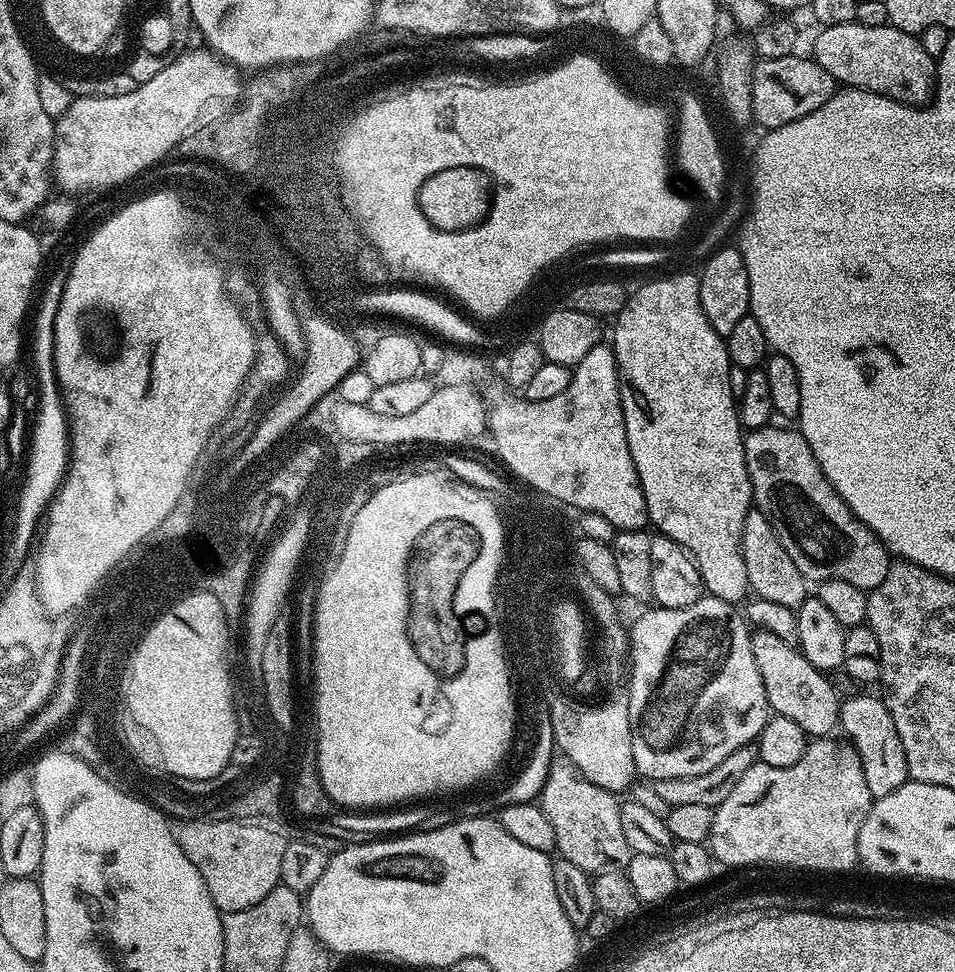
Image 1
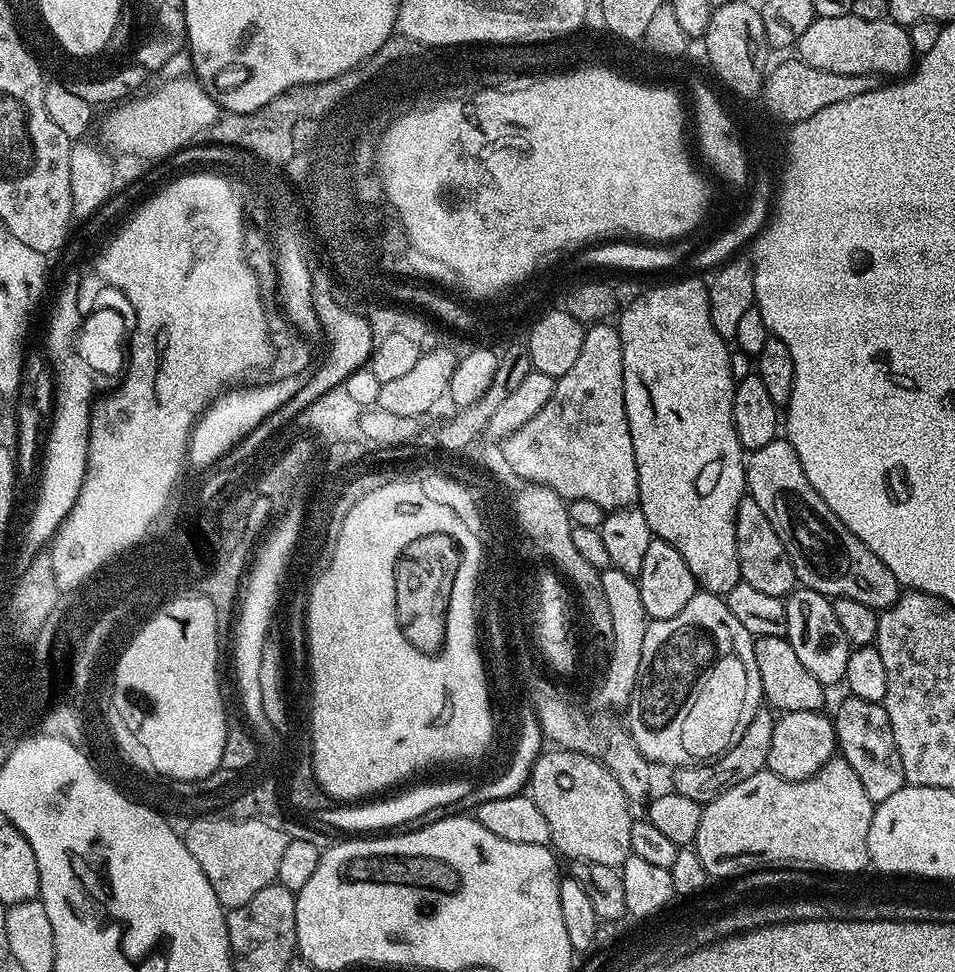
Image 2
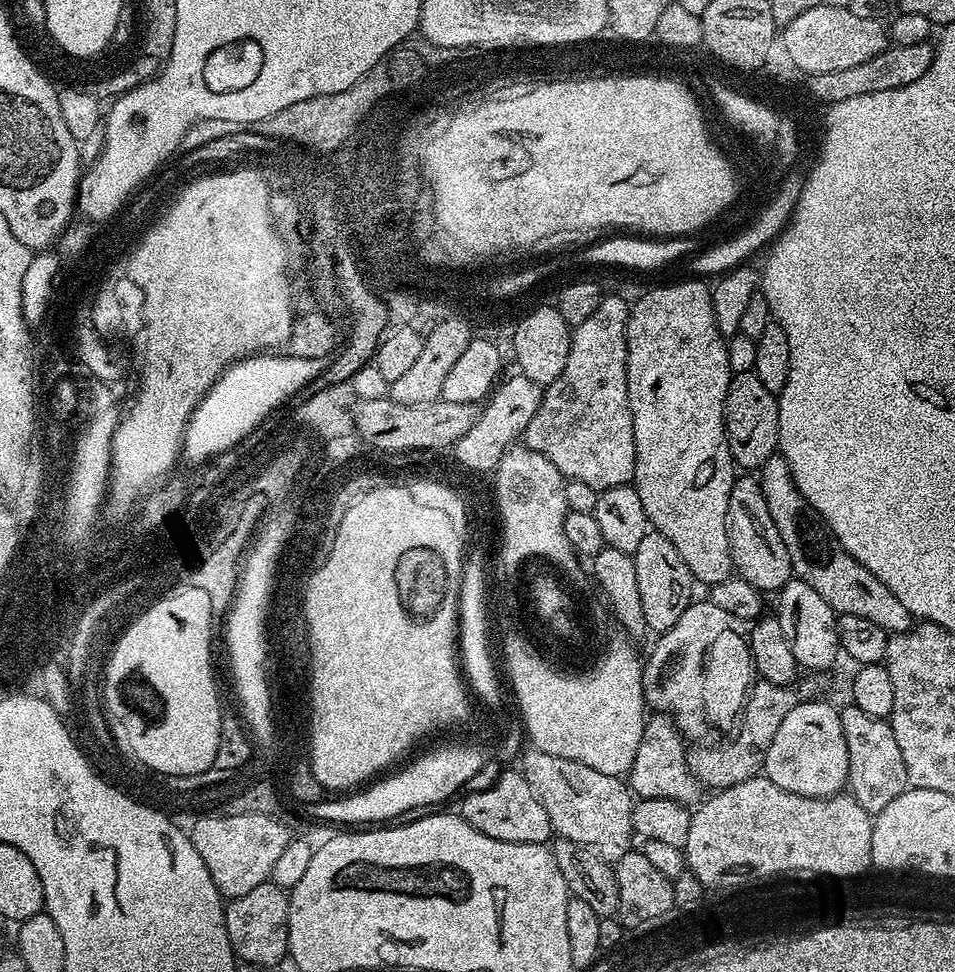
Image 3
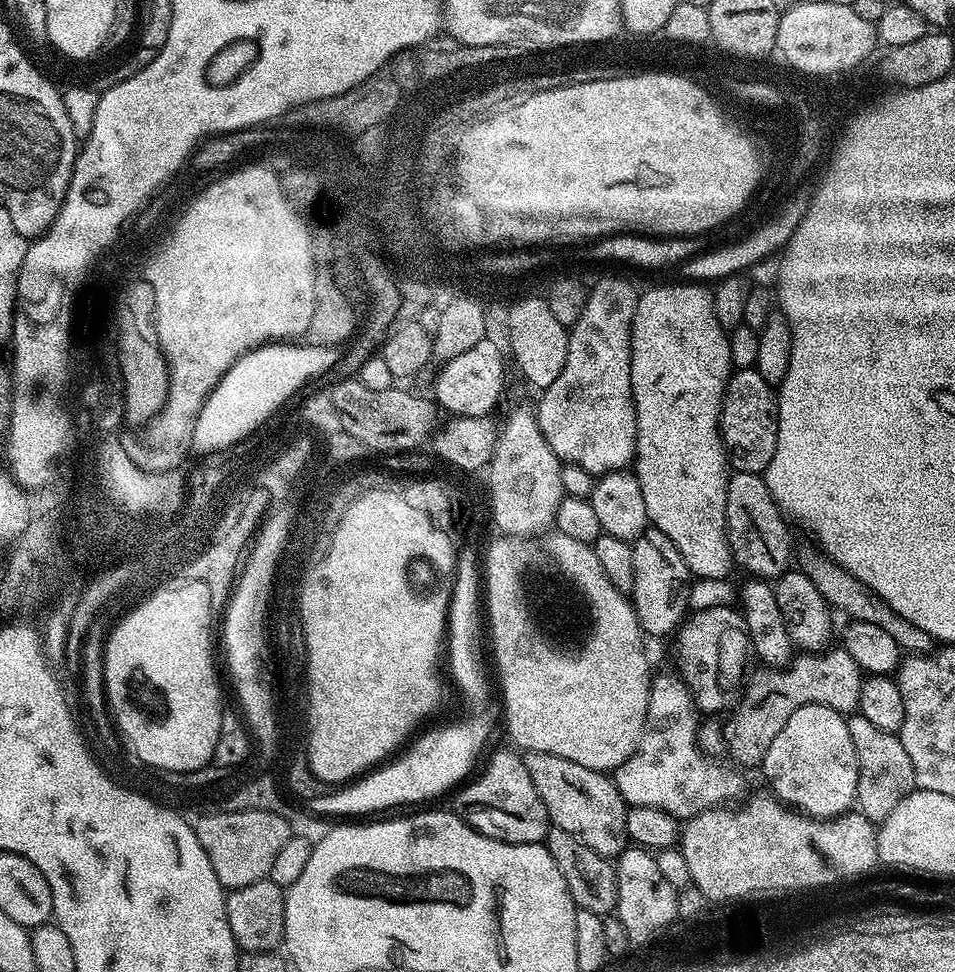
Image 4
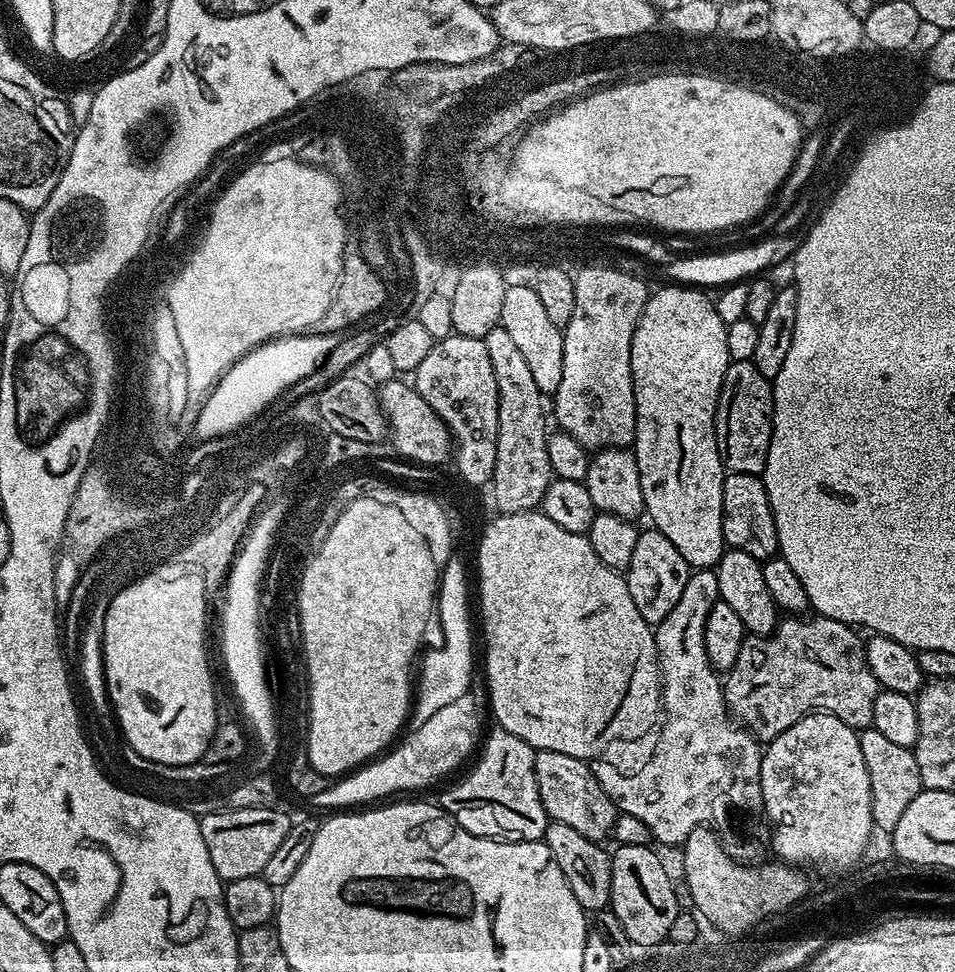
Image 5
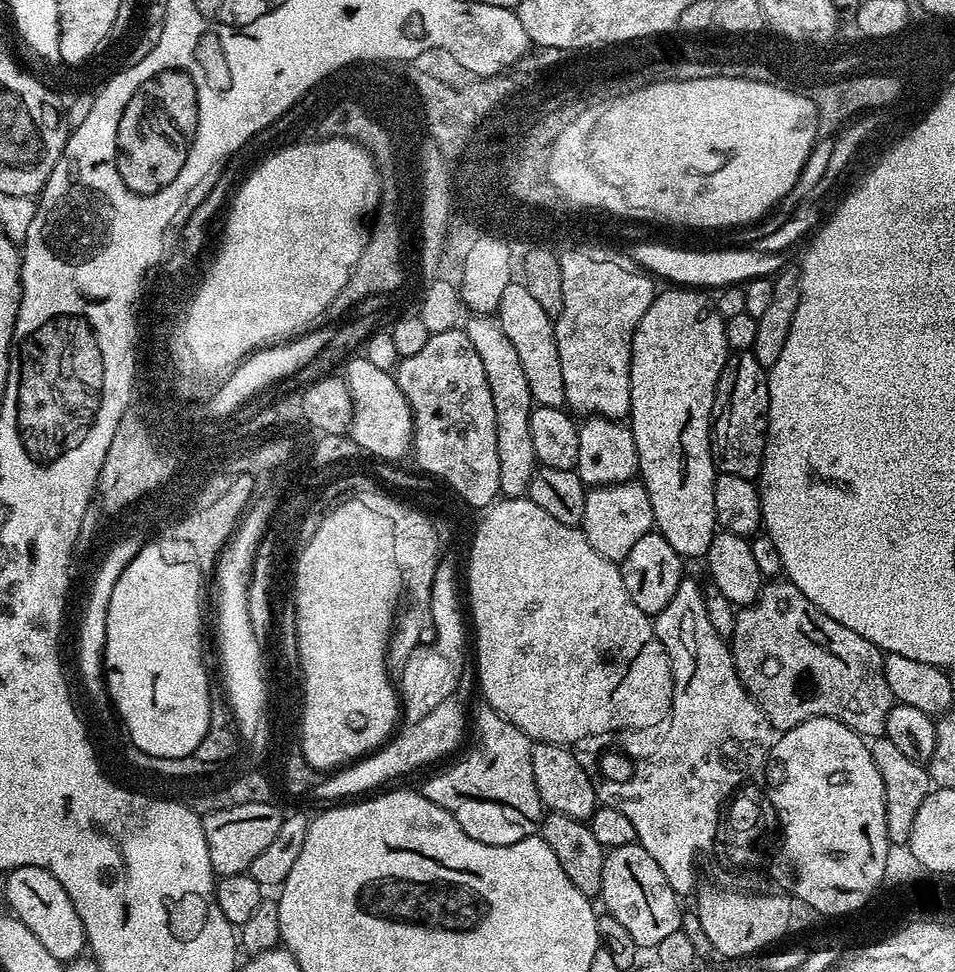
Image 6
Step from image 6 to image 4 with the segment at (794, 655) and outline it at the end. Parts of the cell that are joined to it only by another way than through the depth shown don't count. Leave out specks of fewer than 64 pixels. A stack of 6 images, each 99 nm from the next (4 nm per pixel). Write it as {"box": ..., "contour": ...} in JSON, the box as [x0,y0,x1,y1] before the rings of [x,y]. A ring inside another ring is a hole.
{"box":[724,646,864,765],"contour":[[[842,646],[804,652],[787,666],[760,666],[757,669],[753,676],[751,673],[747,677],[731,709],[732,717],[724,724],[724,740],[739,765],[763,765],[766,750],[770,750],[770,742],[774,742],[774,737],[782,731],[782,726],[786,726],[790,714],[794,714],[794,710],[802,710],[802,706],[821,704],[830,706],[830,710],[841,714],[852,714],[859,709],[864,676],[858,662],[854,662],[854,658],[850,658],[850,654]]]}

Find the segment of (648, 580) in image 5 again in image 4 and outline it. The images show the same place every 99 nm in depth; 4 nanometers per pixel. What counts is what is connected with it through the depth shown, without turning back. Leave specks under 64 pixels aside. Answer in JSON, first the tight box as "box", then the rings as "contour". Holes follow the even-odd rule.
{"box":[630,527,693,637],"contour":[[[647,527],[637,540],[631,541],[634,554],[634,586],[630,593],[632,609],[645,637],[668,636],[681,627],[689,611],[688,599],[692,589],[693,574],[686,566],[678,546],[657,528]]]}

